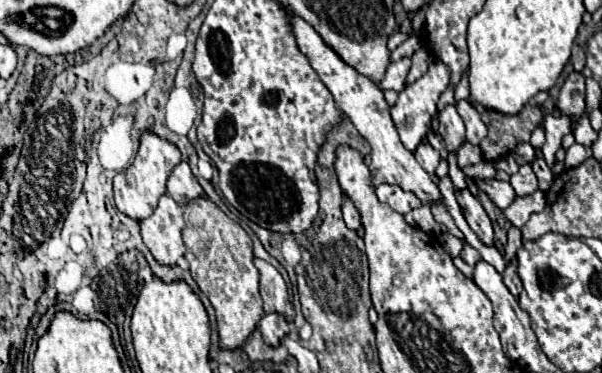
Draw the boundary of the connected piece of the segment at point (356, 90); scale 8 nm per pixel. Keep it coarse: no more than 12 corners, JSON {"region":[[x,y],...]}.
{"region":[[295,17],[299,49],[371,145],[373,185],[445,199],[403,147],[381,89]]}

